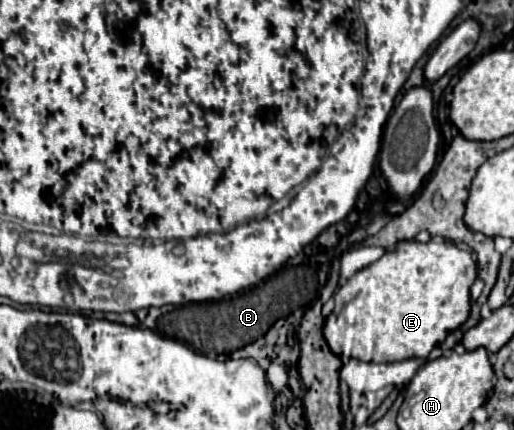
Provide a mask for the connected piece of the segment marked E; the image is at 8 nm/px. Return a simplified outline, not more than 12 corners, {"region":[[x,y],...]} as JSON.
{"region":[[400,242],[334,294],[340,358],[428,358],[470,316],[478,268]]}

